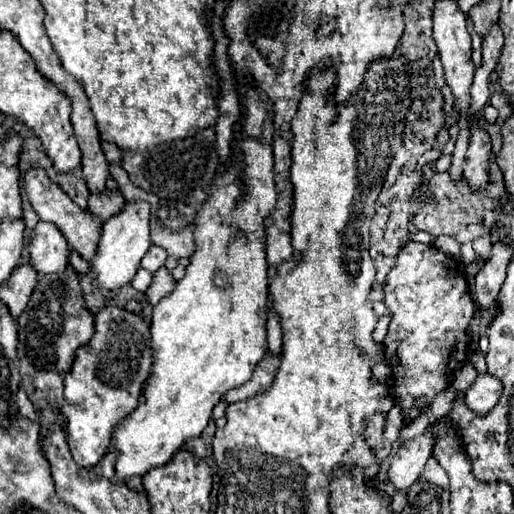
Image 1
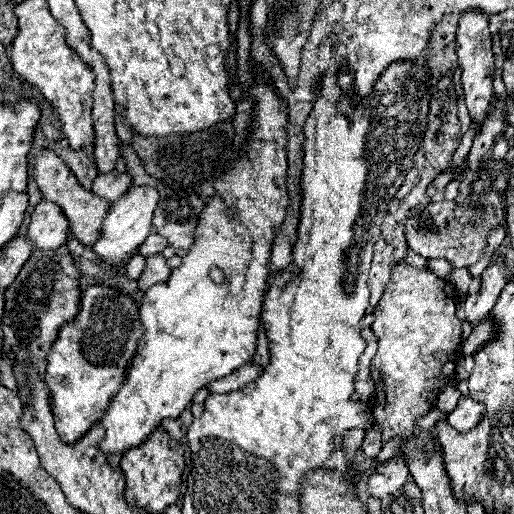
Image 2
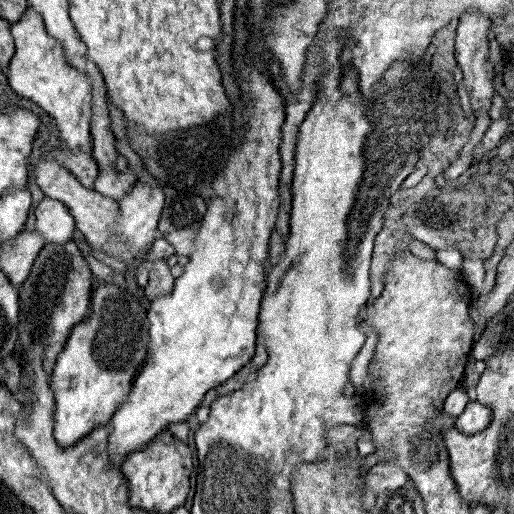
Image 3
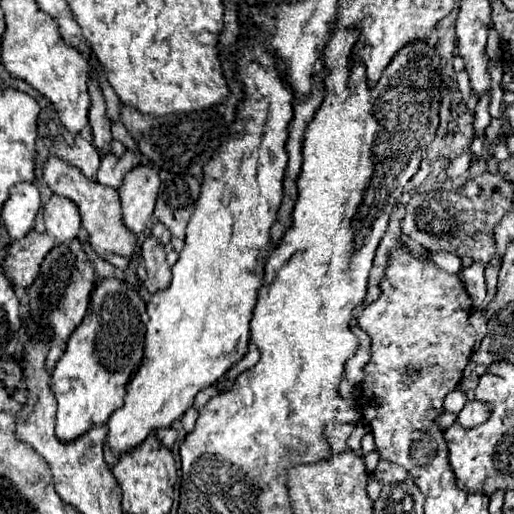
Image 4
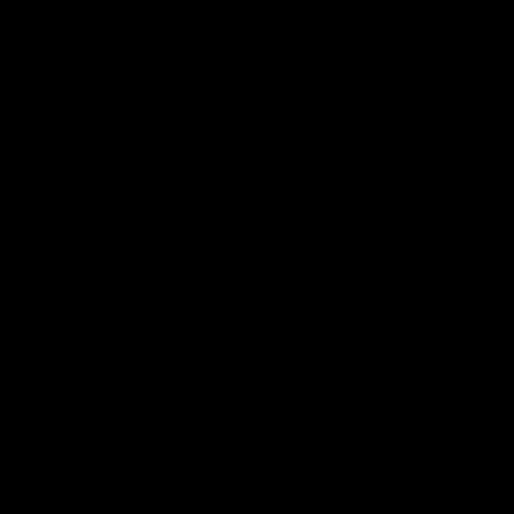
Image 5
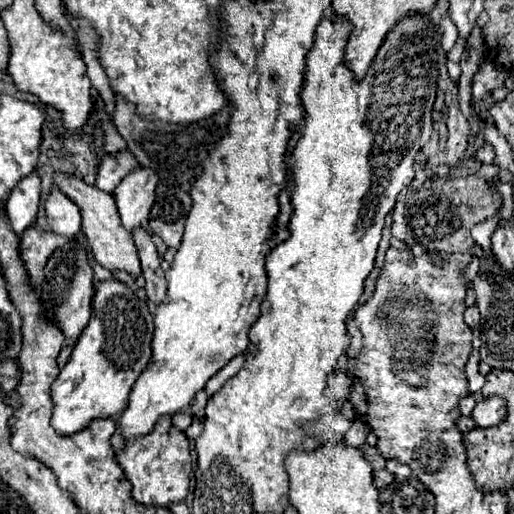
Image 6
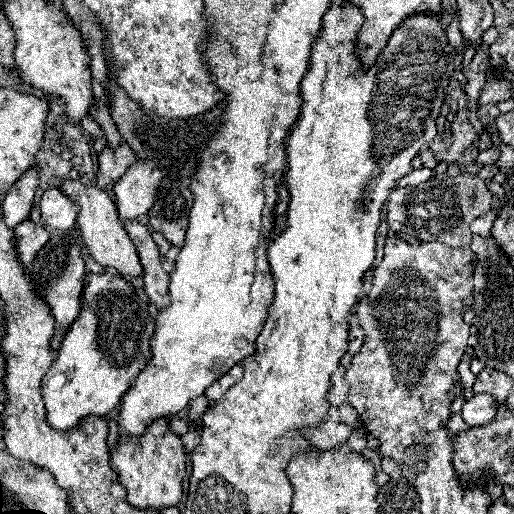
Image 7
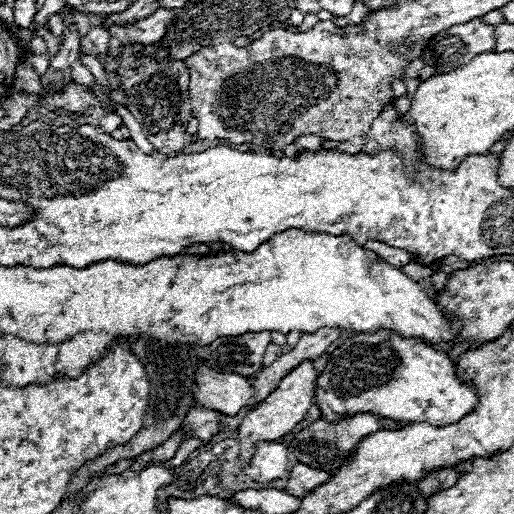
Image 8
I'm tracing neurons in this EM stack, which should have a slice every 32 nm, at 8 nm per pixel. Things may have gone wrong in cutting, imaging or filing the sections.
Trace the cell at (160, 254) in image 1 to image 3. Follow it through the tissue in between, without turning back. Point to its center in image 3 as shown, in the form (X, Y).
(161, 248)

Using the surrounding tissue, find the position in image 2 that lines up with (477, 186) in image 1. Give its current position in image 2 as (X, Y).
(477, 218)

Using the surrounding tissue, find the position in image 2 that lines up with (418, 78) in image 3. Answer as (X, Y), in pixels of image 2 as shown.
(416, 74)

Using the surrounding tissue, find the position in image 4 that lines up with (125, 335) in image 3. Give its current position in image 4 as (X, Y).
(123, 334)

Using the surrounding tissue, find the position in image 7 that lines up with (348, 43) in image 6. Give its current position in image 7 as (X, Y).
(357, 36)

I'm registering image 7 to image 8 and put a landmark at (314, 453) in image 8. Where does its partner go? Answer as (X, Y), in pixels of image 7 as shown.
(53, 254)

